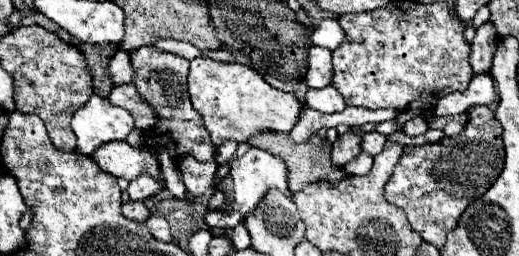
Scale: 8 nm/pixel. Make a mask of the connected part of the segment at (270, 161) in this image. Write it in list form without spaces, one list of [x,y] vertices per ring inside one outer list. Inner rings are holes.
[[[248,148],[244,156],[234,158],[230,162],[230,178],[234,182],[234,200],[224,210],[208,210],[204,214],[204,222],[210,228],[234,228],[236,224],[240,224],[242,218],[248,212],[252,212],[252,208],[256,208],[256,204],[262,200],[262,196],[266,194],[266,188],[278,186],[282,192],[288,190],[288,166],[278,156],[272,156],[262,148]]]

